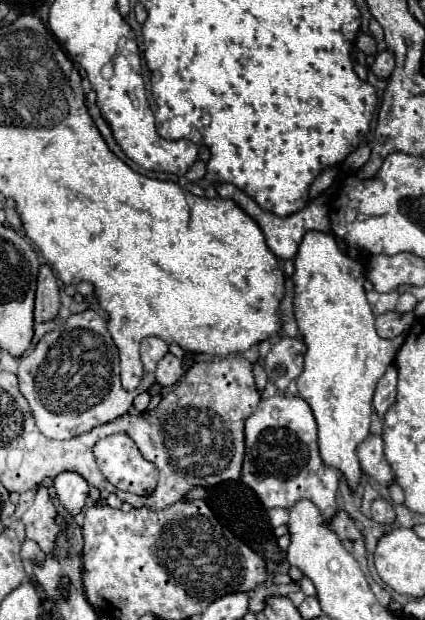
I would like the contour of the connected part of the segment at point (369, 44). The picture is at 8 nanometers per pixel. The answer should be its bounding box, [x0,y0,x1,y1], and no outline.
[357,34,377,54]

